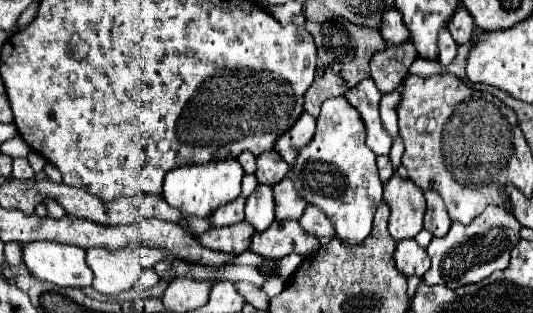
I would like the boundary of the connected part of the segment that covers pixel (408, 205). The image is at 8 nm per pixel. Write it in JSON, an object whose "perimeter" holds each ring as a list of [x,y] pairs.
{"perimeter":[[[395,174],[385,184],[385,202],[391,210],[389,234],[393,240],[399,242],[405,238],[415,238],[423,228],[423,190],[415,186],[413,180],[403,180],[399,174]]]}

